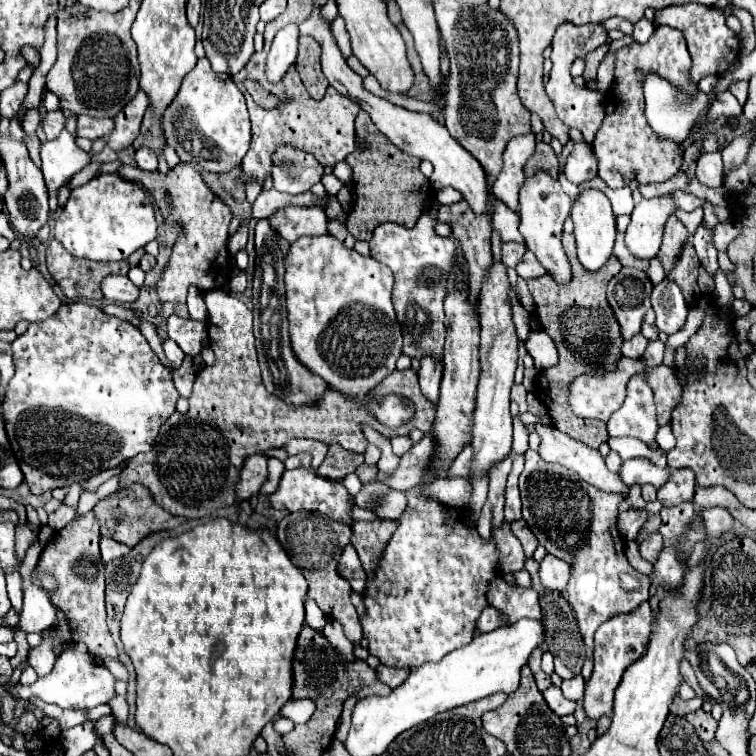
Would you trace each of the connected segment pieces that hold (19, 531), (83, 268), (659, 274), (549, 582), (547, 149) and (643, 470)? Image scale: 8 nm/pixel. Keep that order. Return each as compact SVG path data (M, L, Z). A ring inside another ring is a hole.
M24 524L16 528L16 552L20 560L24 558L28 546L36 540L36 536L38 536L38 528L34 528L32 524Z
M50 242L46 252L46 264L54 282L68 298L86 296L102 300L100 280L106 274L128 274L132 266L138 266L142 254L144 250L136 250L136 254L120 262L92 262L74 258L58 242Z
M652 258L652 260L650 260L648 276L650 276L650 280L652 280L654 284L660 284L660 282L666 278L666 274L664 274L664 266L662 266L662 260L660 260L660 258Z
M550 554L540 562L540 582L550 590L564 590L570 578L570 566Z
M546 142L536 144L536 150L534 150L532 158L524 166L524 170L532 170L532 172L536 172L540 168L548 170L554 178L558 176L558 156L556 156L554 148L550 144L546 144Z
M630 458L622 462L618 476L628 488L632 484L652 484L658 488L668 480L668 474L668 468L660 470L646 458Z

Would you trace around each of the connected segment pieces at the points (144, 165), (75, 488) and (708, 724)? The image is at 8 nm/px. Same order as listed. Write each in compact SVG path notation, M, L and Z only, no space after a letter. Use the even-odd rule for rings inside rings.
M138 148L138 150L136 150L136 164L138 164L140 170L156 172L156 166L158 166L156 152L150 150L150 148Z
M79 483L72 484L67 490L65 504L74 506L74 508L77 507L82 492L83 490Z
M696 710L696 712L692 712L692 714L686 714L686 720L696 728L696 734L698 734L704 742L714 740L718 722L716 722L708 712L704 712L704 710Z

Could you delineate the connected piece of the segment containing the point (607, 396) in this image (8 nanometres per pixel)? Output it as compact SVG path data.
M622 358L618 362L618 370L614 370L614 372L606 372L606 374L598 374L598 376L578 376L578 378L574 378L570 382L570 388L568 388L568 404L570 404L570 410L576 416L582 416L582 418L596 418L596 420L608 422L610 414L614 414L622 406L622 402L624 402L628 380L634 374L644 372L644 370L646 370L646 366L640 360Z

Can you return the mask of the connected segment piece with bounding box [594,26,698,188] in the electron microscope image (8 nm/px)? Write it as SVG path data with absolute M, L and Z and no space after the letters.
M658 26L654 36L646 44L634 42L632 46L624 46L616 54L616 80L610 92L606 94L606 118L602 128L594 140L594 154L598 160L598 176L610 186L620 188L630 180L638 180L640 184L650 182L666 182L670 180L682 164L682 152L674 142L662 142L648 126L644 118L644 98L642 98L642 74L656 72L668 78L674 86L694 94L698 90L696 84L690 82L690 54L686 50L686 42L680 30L670 26Z

